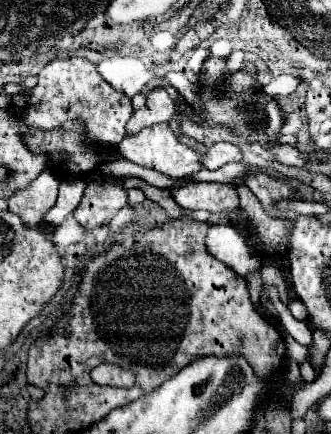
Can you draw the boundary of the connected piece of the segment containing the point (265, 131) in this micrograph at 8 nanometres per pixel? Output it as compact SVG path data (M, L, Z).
M208 57L204 61L204 71L200 73L202 87L196 91L196 101L178 101L178 115L182 121L182 133L190 135L196 141L204 141L208 127L202 125L202 121L222 125L230 129L234 135L242 137L248 143L258 143L264 149L270 147L272 141L280 137L280 129L284 125L280 105L270 95L262 93L260 87L256 87L256 67L254 63L246 63L244 69L230 73L226 71L226 59L224 57Z

